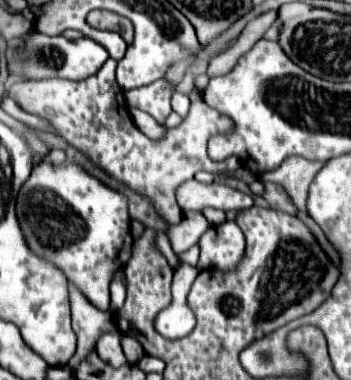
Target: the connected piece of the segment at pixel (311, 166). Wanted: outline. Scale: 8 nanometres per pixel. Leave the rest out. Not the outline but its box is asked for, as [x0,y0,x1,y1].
[259,157,321,213]

